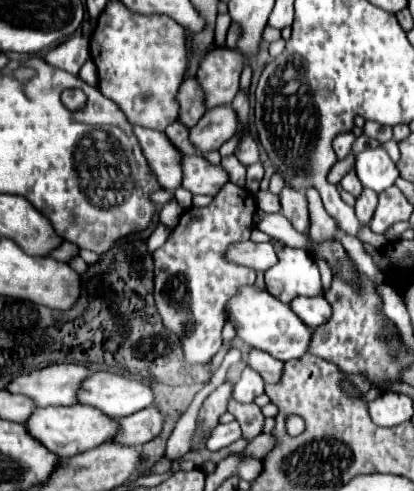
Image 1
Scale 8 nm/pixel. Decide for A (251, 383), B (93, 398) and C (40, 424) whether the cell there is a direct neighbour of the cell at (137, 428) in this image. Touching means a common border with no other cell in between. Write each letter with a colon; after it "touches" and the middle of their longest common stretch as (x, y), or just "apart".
A: apart
B: touches (134, 411)
C: touches (116, 430)

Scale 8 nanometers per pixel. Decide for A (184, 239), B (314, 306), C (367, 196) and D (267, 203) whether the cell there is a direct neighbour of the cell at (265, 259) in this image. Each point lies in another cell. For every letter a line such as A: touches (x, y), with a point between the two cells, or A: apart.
A: touches (234, 263)
B: apart
C: apart
D: apart

